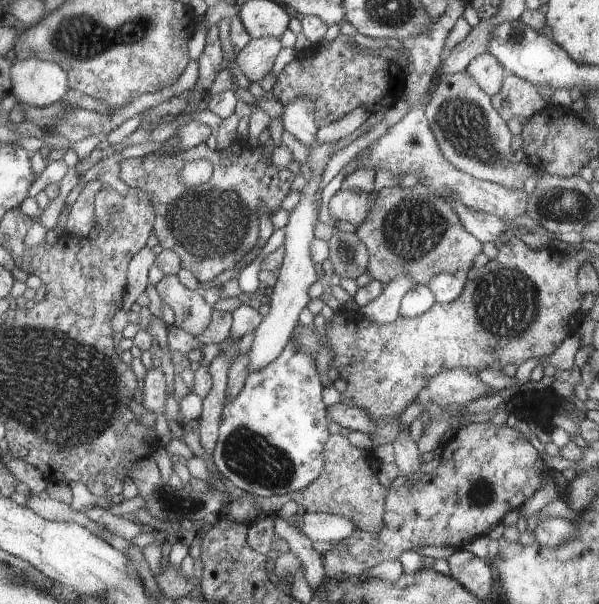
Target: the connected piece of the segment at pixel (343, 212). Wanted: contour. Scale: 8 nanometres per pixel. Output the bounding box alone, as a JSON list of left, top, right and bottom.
[328,187,372,227]

